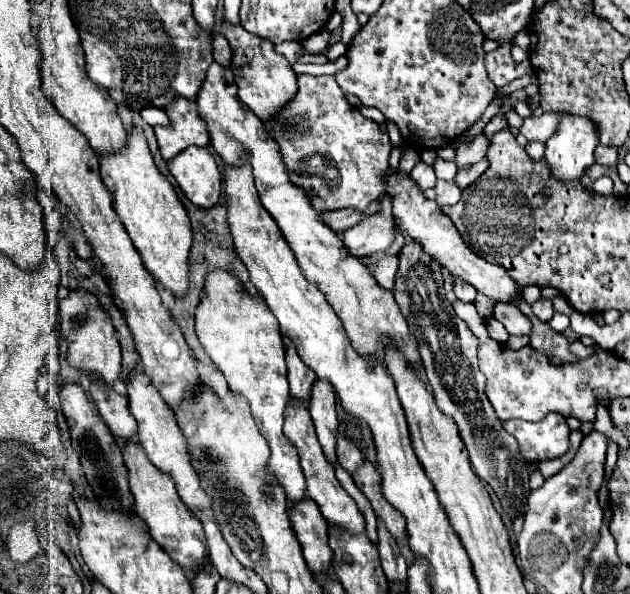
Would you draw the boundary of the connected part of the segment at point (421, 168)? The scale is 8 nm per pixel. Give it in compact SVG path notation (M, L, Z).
M418 162L418 164L414 166L414 170L410 172L410 178L412 178L422 190L426 190L426 188L434 188L434 184L436 184L434 168L428 166L428 164L424 164L424 162Z

